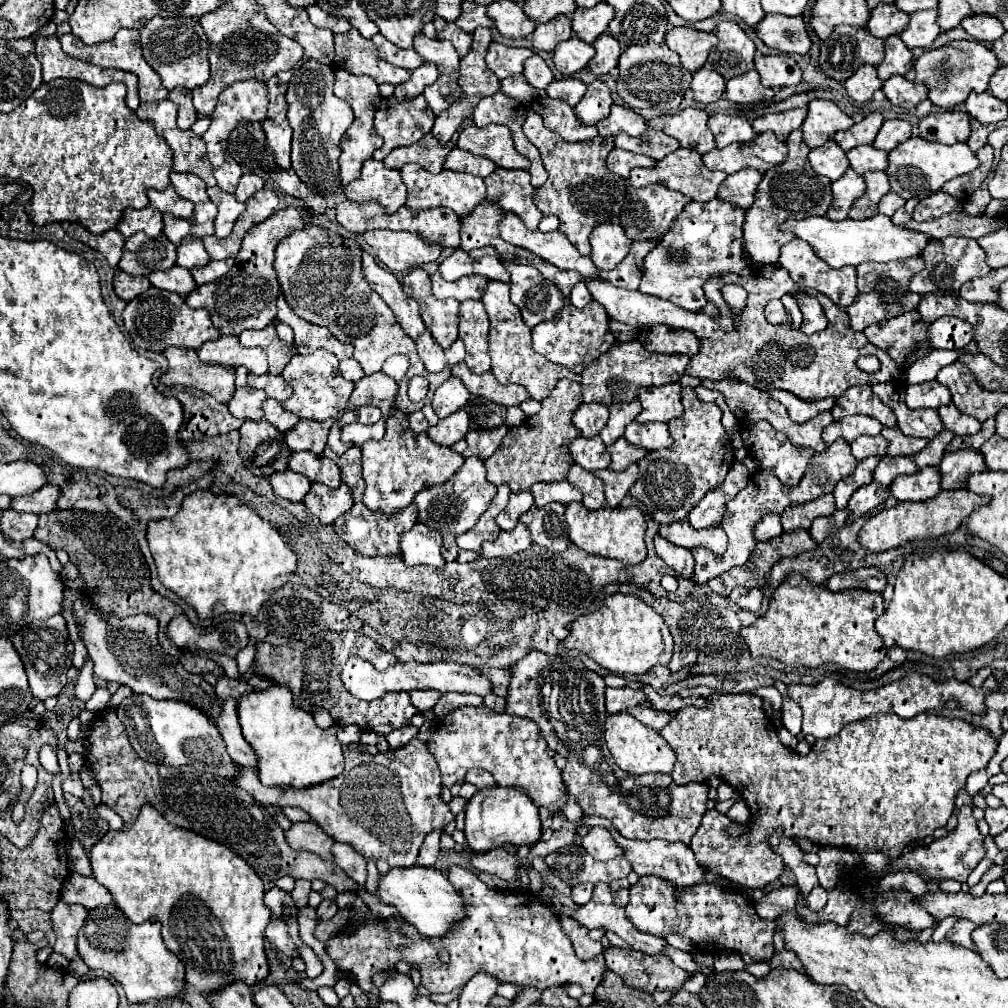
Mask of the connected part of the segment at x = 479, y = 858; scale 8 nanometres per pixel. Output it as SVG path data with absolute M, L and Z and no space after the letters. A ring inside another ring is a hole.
M492 849L492 853L472 853L470 851L468 859L472 867L478 871L488 871L492 875L498 875L504 881L516 881L518 861L504 849Z

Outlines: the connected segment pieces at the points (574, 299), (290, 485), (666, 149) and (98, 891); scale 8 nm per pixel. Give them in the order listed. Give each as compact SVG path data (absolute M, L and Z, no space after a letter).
M576 283L576 285L572 287L570 303L572 303L574 307L578 307L578 309L584 309L584 307L588 307L588 303L592 303L592 295L590 295L590 291L586 289L584 283Z
M282 471L270 475L270 485L276 493L276 497L288 499L288 501L302 501L304 495L310 491L308 477L294 473L294 471Z
M648 129L640 137L628 137L626 133L620 133L620 135L616 135L614 143L620 149L632 151L632 153L642 153L642 155L654 157L658 161L664 159L668 153L672 153L672 151L676 151L680 147L680 143L676 139L668 137L662 131L654 131L654 129Z
M78 873L68 875L60 895L60 899L64 899L66 903L78 903L86 909L96 909L100 905L112 903L112 895L106 893L106 889L102 889L102 885L94 877L84 877Z

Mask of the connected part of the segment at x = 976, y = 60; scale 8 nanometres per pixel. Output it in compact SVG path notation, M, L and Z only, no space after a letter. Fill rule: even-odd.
M952 41L940 49L930 49L924 51L922 57L916 59L914 63L914 71L916 71L916 83L922 83L928 87L930 91L930 101L934 105L940 105L944 109L952 109L960 103L966 101L970 91L986 91L988 87L988 79L994 75L994 71L1000 67L996 55L986 49L982 43L978 41ZM952 49L956 49L958 53L952 53ZM946 79L946 85L940 87L940 81Z

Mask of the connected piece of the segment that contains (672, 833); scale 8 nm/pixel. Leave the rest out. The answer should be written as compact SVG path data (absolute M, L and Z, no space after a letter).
M530 651L510 671L512 681L506 713L530 717L540 727L548 747L568 761L564 781L570 795L580 803L584 817L598 815L612 821L626 839L690 843L706 811L708 785L690 783L680 787L666 773L632 777L618 769L604 745L606 713L600 713L600 709L604 709L604 705L600 705L600 681L604 679L598 673L586 669L578 657L550 657L538 651Z

